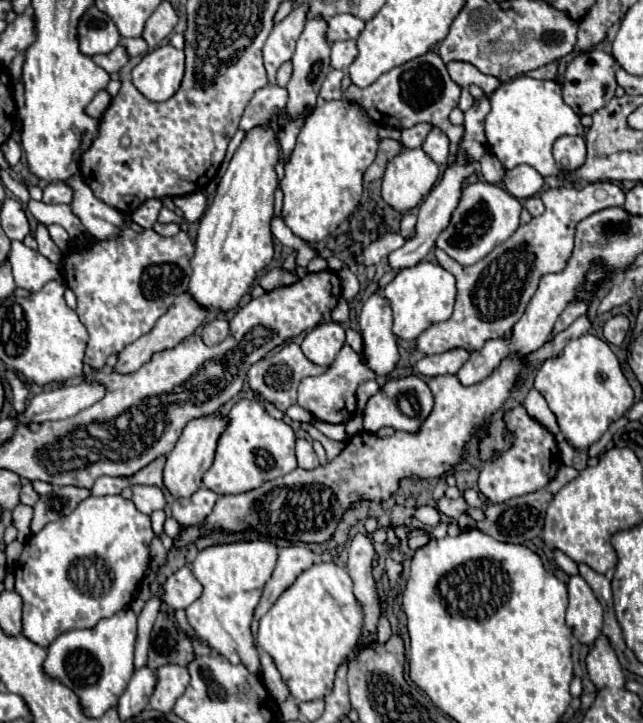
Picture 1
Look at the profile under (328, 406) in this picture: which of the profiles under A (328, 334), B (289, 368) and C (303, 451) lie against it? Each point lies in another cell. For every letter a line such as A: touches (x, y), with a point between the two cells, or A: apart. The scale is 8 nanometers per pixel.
A: touches (336, 355)
B: touches (306, 377)
C: apart

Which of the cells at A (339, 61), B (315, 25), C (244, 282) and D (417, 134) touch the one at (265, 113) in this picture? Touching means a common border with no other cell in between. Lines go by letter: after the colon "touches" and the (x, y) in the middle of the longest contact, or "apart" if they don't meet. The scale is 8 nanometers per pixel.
A: apart
B: touches (288, 98)
C: touches (256, 127)
D: apart

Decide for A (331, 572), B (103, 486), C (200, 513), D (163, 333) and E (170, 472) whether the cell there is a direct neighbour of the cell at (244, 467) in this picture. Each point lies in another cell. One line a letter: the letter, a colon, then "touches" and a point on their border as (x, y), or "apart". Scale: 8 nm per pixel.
A: apart
B: apart
C: touches (211, 490)
D: apart
E: touches (215, 450)

